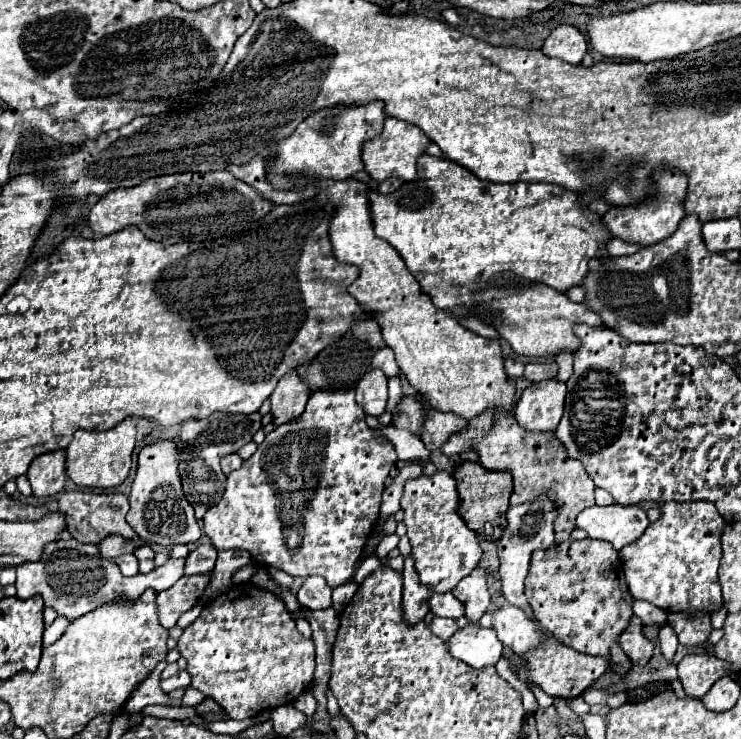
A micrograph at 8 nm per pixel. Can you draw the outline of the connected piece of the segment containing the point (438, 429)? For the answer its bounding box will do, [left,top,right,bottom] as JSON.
[421,409,467,449]

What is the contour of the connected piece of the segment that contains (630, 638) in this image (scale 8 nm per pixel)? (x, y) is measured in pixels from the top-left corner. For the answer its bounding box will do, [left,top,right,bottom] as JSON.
[619,617,653,665]

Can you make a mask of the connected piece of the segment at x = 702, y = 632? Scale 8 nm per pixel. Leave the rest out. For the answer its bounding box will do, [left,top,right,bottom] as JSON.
[667,613,711,647]

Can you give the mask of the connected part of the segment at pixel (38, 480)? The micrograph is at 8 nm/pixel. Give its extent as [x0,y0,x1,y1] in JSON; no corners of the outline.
[27,451,65,497]

